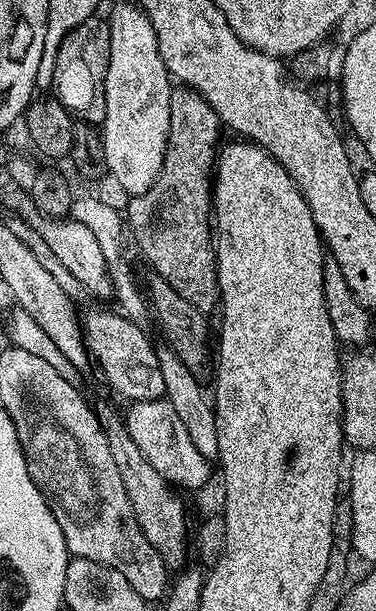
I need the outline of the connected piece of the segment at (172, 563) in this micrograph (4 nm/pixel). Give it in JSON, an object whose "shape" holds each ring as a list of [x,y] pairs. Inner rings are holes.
{"shape":[[[105,401],[94,404],[95,414],[99,424],[106,433],[106,441],[109,442],[110,453],[116,462],[121,481],[124,482],[125,491],[133,505],[134,517],[137,518],[138,527],[145,534],[146,540],[156,549],[164,561],[168,570],[180,570],[185,564],[187,551],[187,515],[179,494],[172,484],[161,477],[157,469],[149,461],[129,436],[128,427],[124,416]]]}

